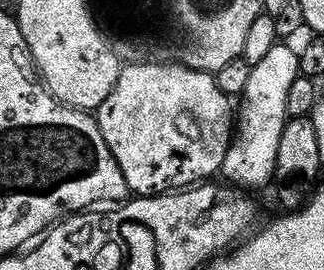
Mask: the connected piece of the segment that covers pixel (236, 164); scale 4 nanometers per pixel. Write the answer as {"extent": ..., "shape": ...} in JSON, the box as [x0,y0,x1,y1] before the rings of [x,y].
{"extent":[220,46,299,190],"shape":[[[276,46],[269,49],[264,59],[251,66],[248,83],[245,84],[240,104],[237,104],[237,119],[231,145],[222,160],[220,175],[228,183],[247,190],[254,190],[271,182],[275,174],[278,141],[281,128],[287,119],[285,108],[289,87],[299,73],[299,55],[293,48]]]}

